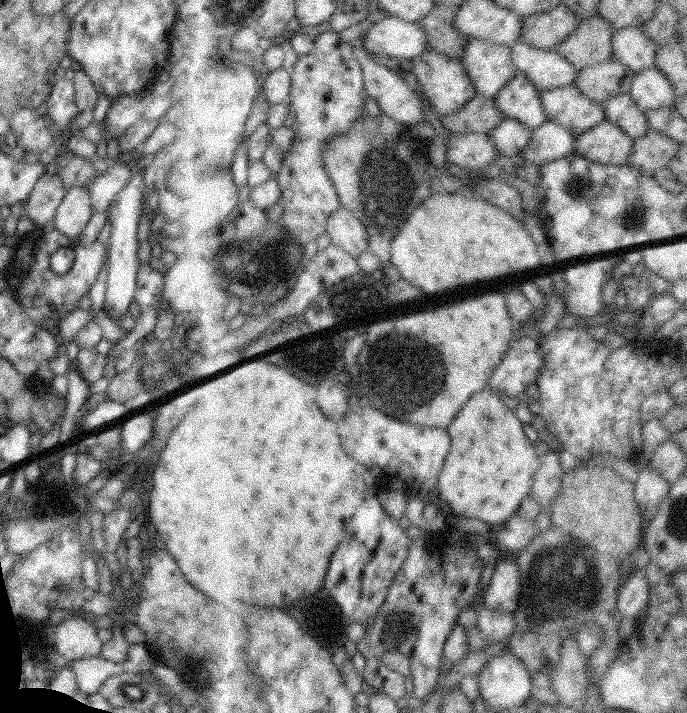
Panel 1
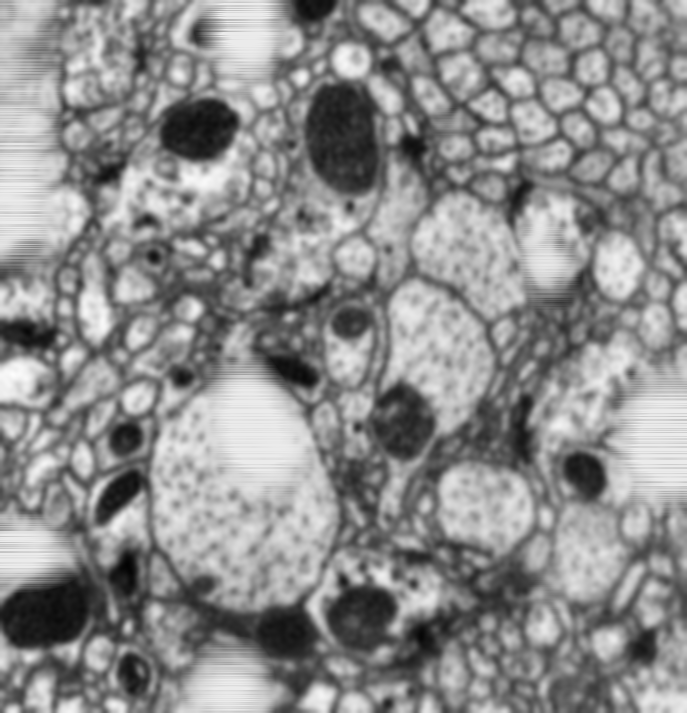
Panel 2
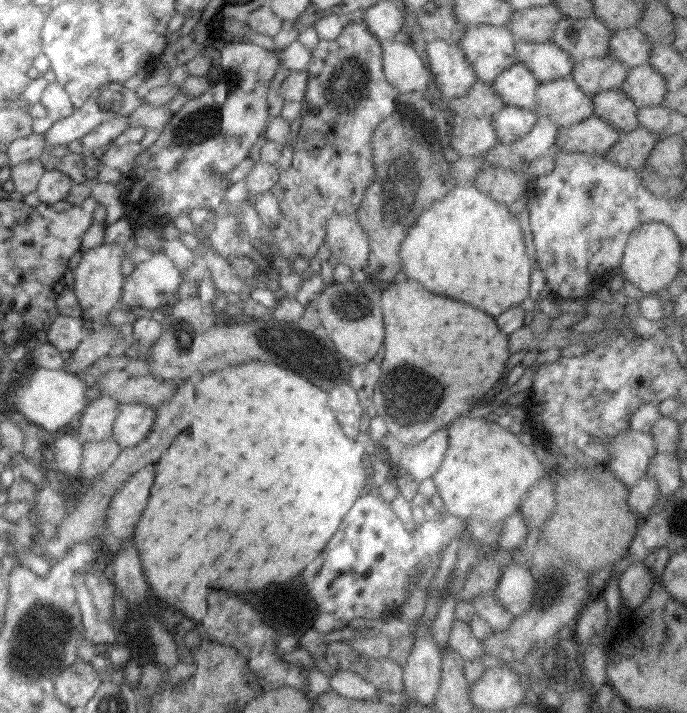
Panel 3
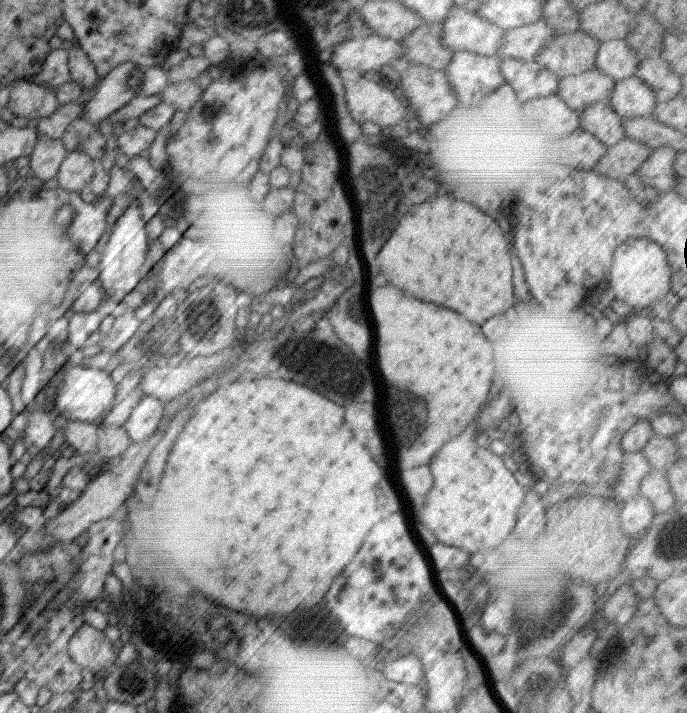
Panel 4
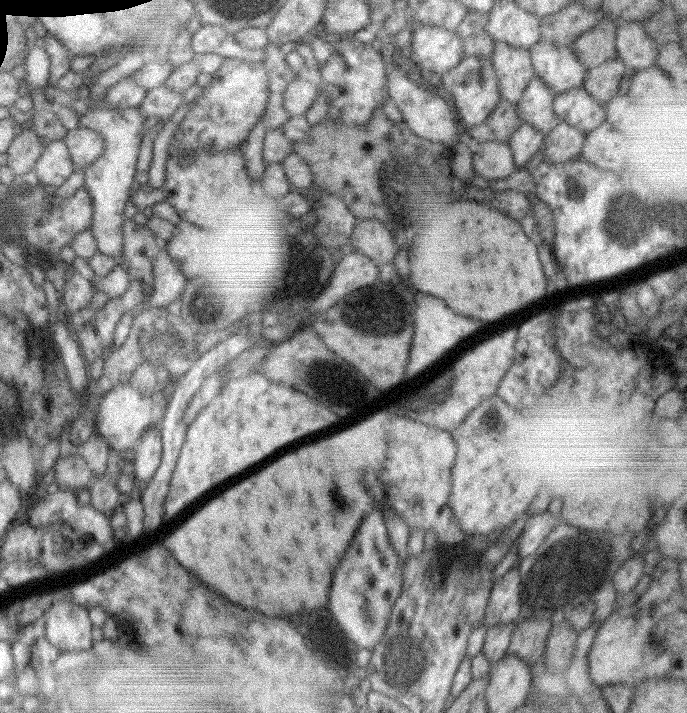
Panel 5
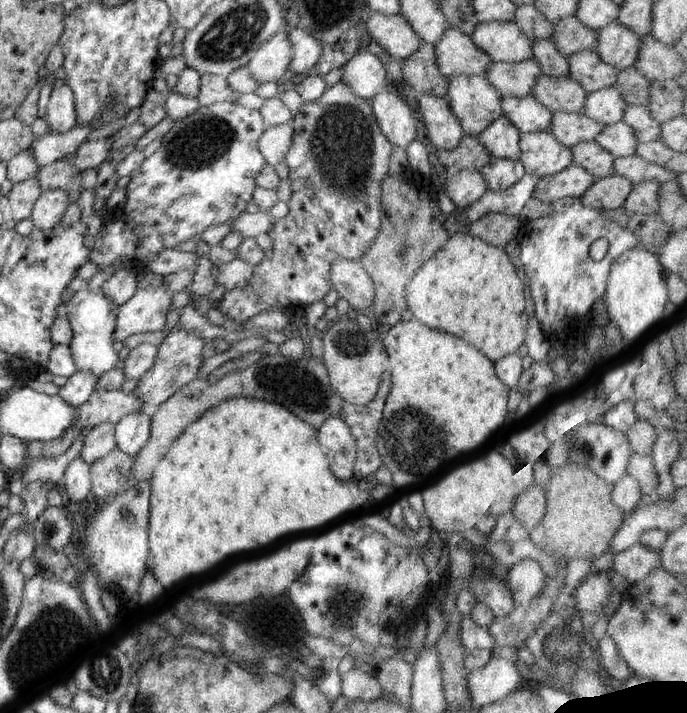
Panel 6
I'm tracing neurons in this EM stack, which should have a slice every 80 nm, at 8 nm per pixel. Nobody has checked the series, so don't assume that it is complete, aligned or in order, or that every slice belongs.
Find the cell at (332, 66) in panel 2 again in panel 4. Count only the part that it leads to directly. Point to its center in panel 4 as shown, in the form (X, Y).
(363, 55)

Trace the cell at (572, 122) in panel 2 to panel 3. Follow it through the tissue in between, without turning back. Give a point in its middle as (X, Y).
(615, 106)

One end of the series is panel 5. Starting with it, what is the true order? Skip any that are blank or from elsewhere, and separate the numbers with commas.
5, 1, 4, 3, 6, 2

